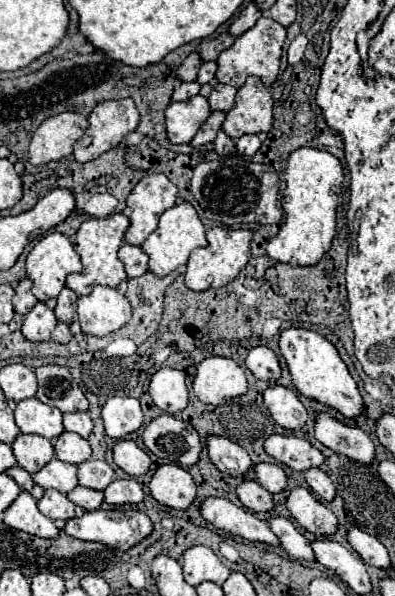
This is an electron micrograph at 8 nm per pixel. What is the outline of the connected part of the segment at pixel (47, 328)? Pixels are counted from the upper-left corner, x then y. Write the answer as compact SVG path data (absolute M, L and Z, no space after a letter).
M37 303L23 321L21 333L29 339L29 341L49 341L51 339L51 331L57 325L57 317L55 313L45 305L45 303Z

